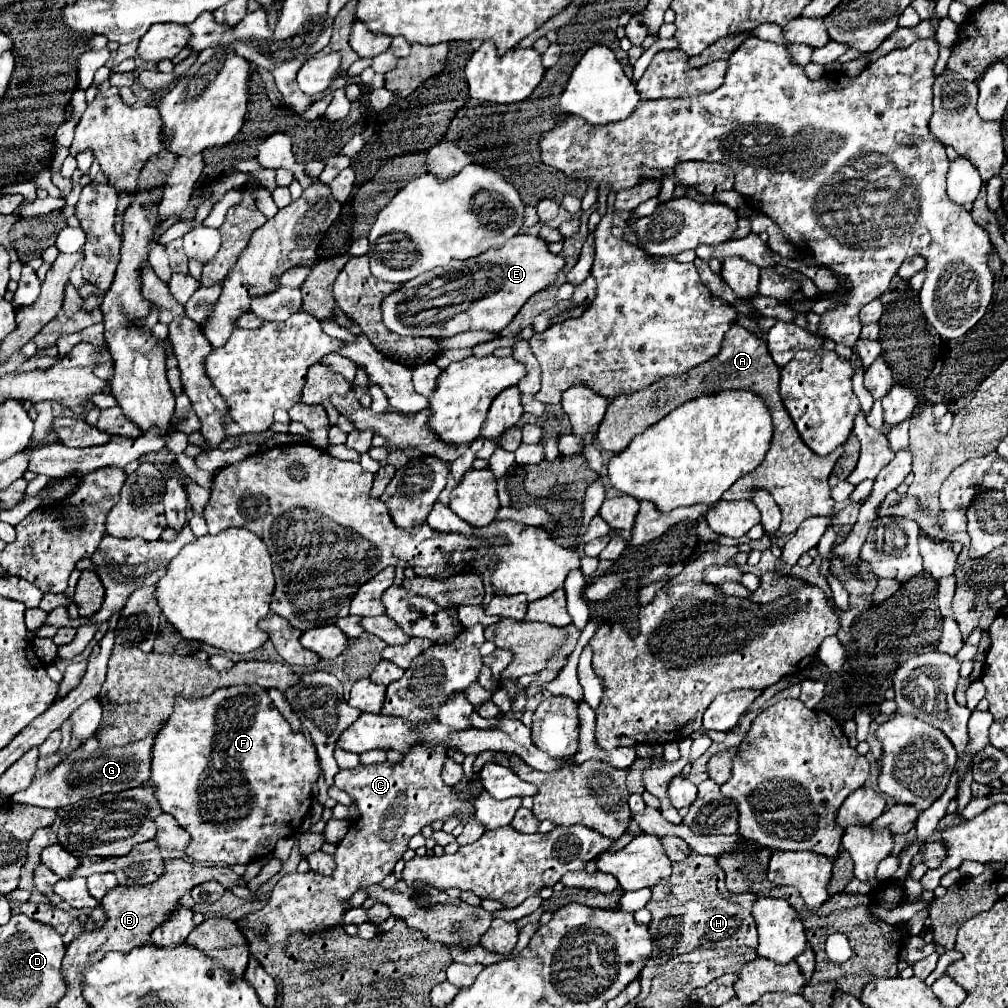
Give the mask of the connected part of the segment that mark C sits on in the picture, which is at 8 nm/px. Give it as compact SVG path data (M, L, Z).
M416 745L404 755L400 763L386 761L380 765L358 765L352 769L342 769L334 777L336 787L356 799L356 807L362 815L338 843L336 871L328 877L312 871L284 875L276 883L268 903L260 911L240 917L236 921L238 927L264 935L270 947L276 943L286 947L288 937L294 933L316 935L342 925L342 915L352 909L348 903L350 897L362 887L382 883L384 877L390 875L394 865L402 859L408 841L416 833L434 821L446 821L450 817L472 817L476 795L480 795L484 789L480 777L474 775L474 787L466 787L462 793L456 793L440 777L446 755L446 749L440 745Z

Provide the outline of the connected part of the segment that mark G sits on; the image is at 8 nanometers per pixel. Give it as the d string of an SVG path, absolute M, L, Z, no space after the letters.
M160 725L154 727L148 737L144 737L136 743L126 743L124 747L100 747L96 735L90 735L70 755L66 755L52 771L46 771L40 777L34 777L34 781L30 783L28 789L18 791L10 799L14 803L36 805L36 807L46 807L46 809L60 809L60 807L74 805L88 797L92 799L96 795L118 793L118 791L142 785L150 779L152 743L154 743L156 731L160 731Z

